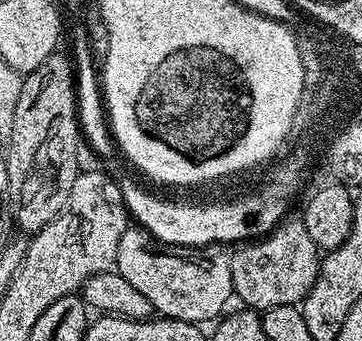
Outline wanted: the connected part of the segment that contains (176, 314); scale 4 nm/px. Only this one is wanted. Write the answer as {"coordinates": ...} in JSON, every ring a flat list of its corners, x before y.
{"coordinates":[[129,225,126,233,122,233,115,270,126,277,126,281,146,297,146,301,150,301,153,312,165,319,211,324,225,314,228,298,231,300,234,295,227,250,216,245,183,247,166,244,139,225]]}

